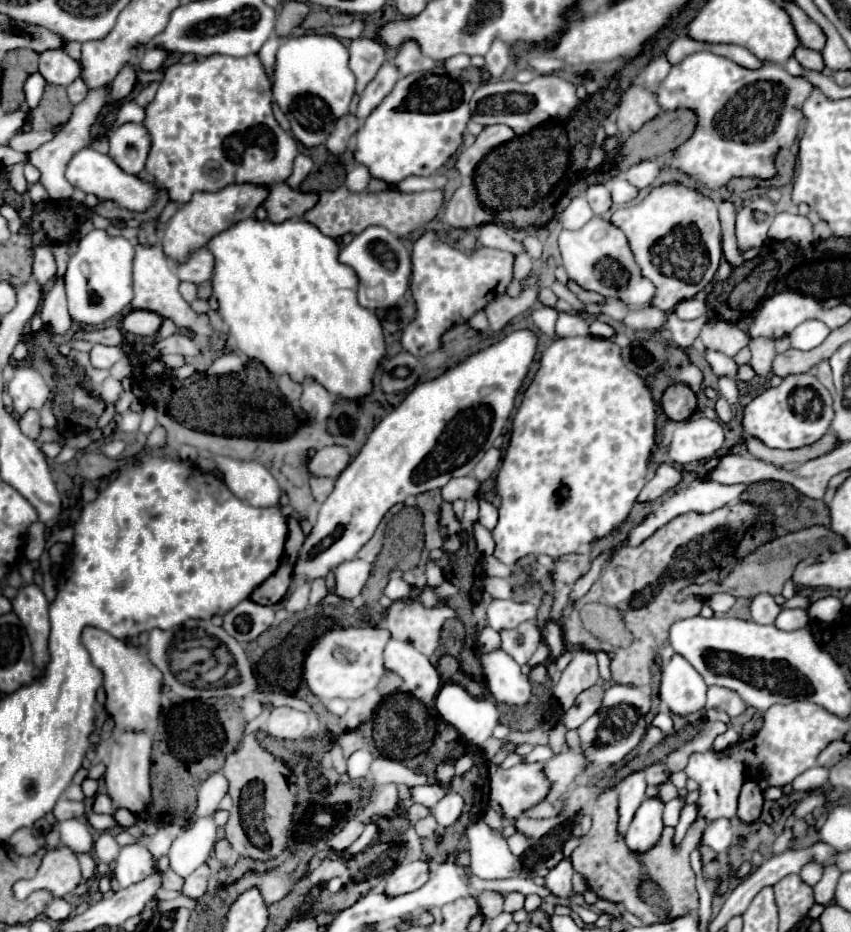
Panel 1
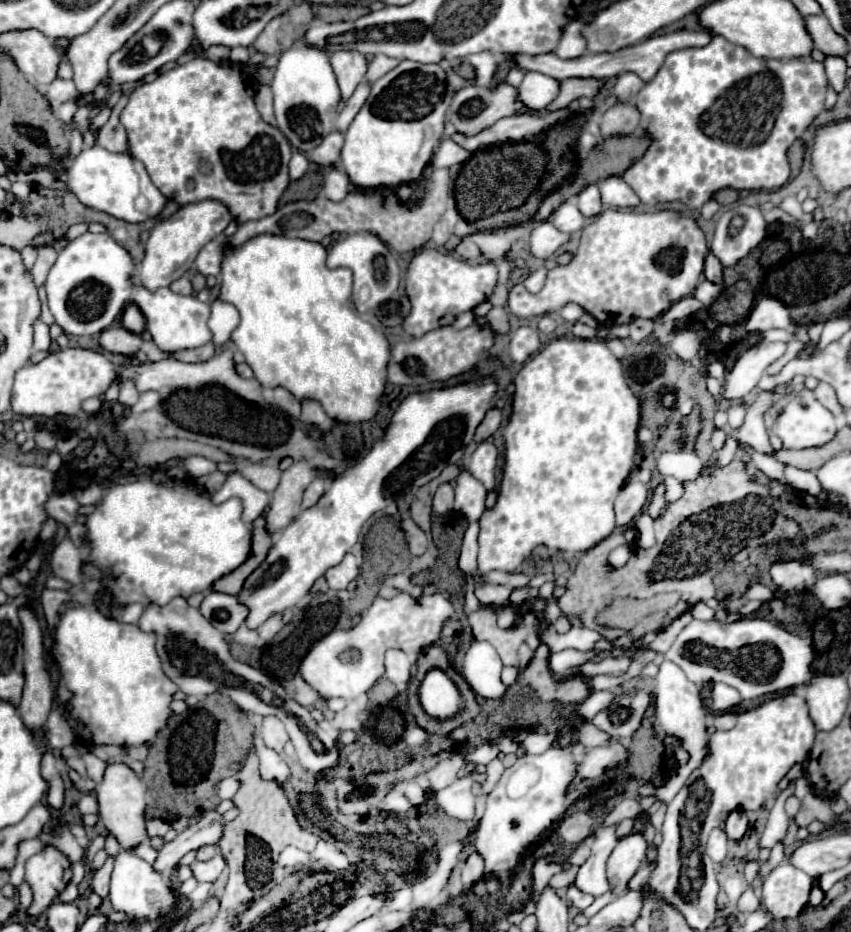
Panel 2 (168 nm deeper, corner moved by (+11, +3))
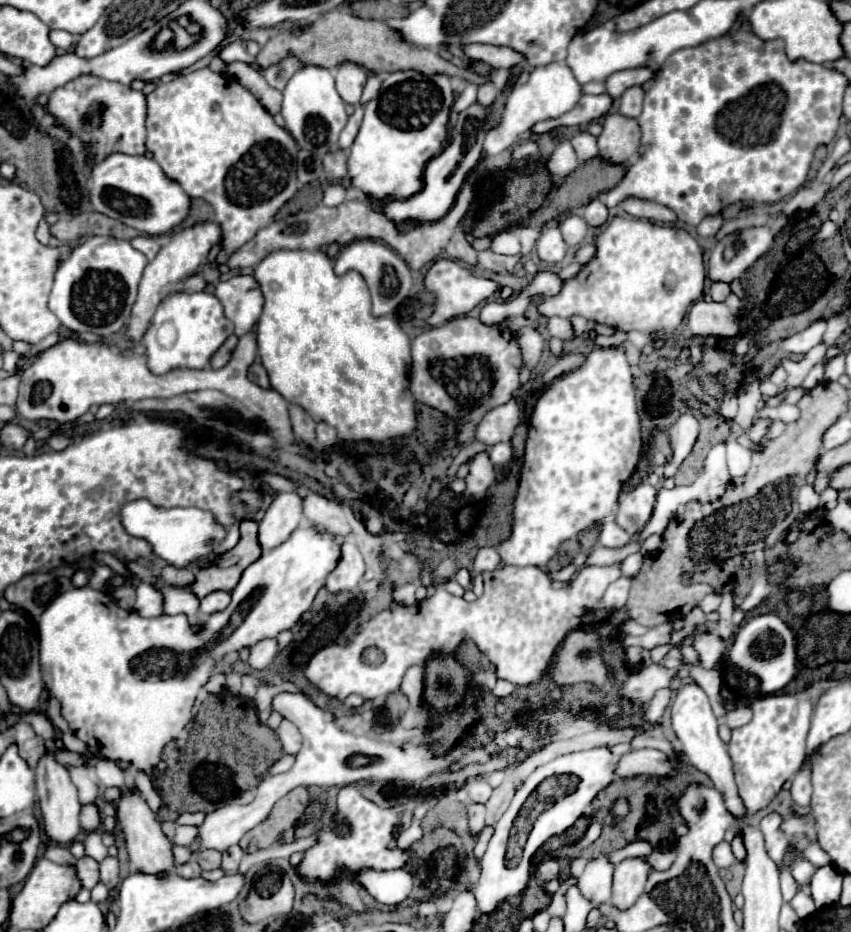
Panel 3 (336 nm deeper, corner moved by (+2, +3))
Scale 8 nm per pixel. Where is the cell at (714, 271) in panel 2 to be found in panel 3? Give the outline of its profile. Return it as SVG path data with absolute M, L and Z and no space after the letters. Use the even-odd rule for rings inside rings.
M713 282L711 284L711 298L715 302L723 302L729 296L729 292L731 292L731 284L727 284L727 282Z

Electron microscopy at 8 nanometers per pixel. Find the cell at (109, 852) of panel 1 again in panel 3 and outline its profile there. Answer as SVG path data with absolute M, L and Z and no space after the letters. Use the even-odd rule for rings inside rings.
M107 856L103 862L99 862L99 878L109 890L117 888L117 884L119 884L119 860L115 856Z

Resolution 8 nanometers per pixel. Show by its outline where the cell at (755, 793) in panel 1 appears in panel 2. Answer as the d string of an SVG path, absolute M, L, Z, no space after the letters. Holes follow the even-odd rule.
M734 810L728 816L728 820L724 822L724 830L728 834L728 840L740 840L746 834L746 830L748 830L746 814L742 810Z

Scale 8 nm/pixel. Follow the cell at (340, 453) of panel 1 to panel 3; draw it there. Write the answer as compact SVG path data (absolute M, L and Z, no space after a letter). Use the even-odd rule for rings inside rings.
M279 492L259 520L259 544L271 550L285 542L303 520L303 498L299 492Z

